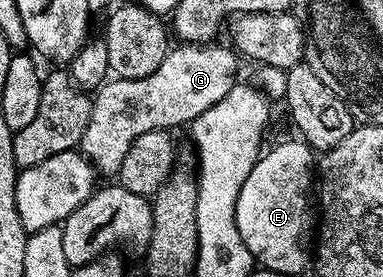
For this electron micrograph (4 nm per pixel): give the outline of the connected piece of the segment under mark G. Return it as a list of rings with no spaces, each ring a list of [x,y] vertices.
[[[182,42],[177,46],[179,48],[171,47],[167,51],[164,62],[160,62],[148,78],[110,78],[93,93],[92,114],[88,118],[88,128],[84,130],[80,151],[101,175],[103,172],[110,176],[106,178],[117,177],[124,154],[128,154],[128,146],[132,146],[140,134],[157,128],[175,130],[181,124],[191,125],[204,110],[224,98],[239,79],[240,60],[229,47],[221,48],[218,42]]]

